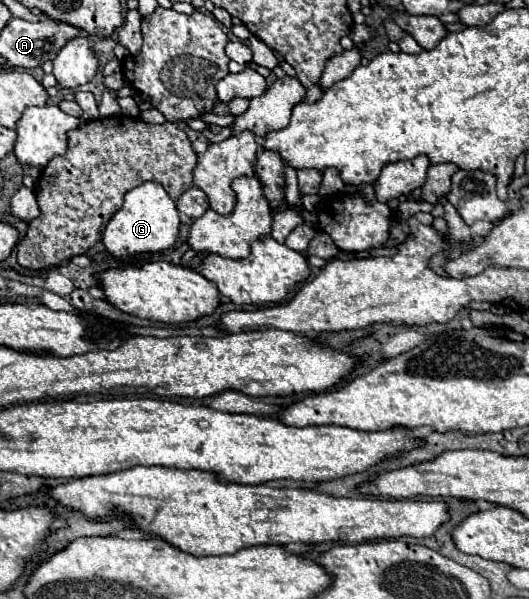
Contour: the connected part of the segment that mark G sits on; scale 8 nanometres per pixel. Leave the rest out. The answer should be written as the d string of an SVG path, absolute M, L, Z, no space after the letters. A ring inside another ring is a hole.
M150 181L126 193L124 205L118 209L118 213L108 221L104 229L102 243L106 251L112 253L116 259L132 257L138 253L160 253L176 243L178 229L180 229L180 217L176 203L162 189L162 185Z

